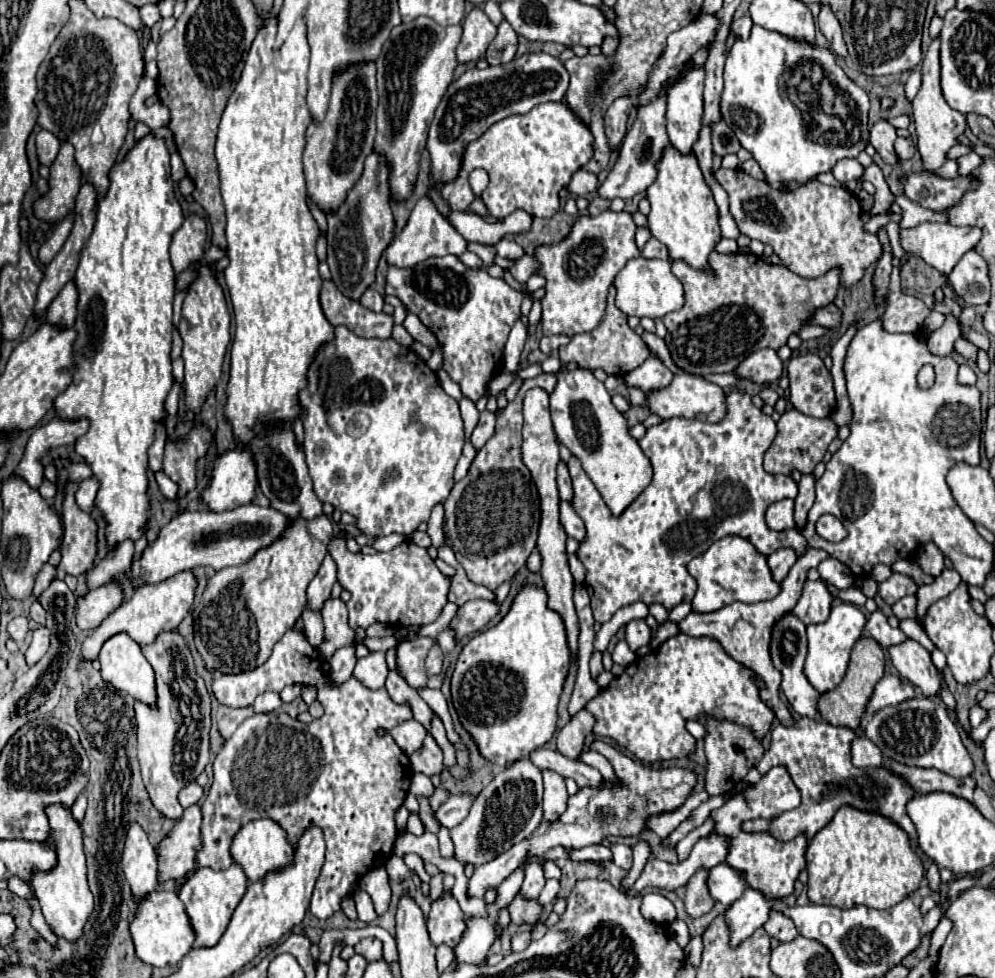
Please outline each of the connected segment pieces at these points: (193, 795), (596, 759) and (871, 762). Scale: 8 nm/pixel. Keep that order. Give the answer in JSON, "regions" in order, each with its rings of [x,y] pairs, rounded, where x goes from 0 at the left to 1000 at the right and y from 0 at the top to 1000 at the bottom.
{"regions":[[[[196,799],[190,801],[188,805],[184,805],[184,807],[180,809],[180,821],[182,821],[184,827],[188,827],[188,825],[200,821],[202,815],[204,815],[204,807],[202,807]]],[[[584,768],[582,776],[584,776],[586,780],[590,780],[590,782],[598,784],[598,786],[608,794],[608,797],[612,797],[612,799],[618,797],[618,790],[616,790],[612,778],[610,778],[604,770],[600,770],[600,768]]],[[[871,754],[857,758],[855,772],[857,772],[859,784],[885,784],[887,782],[887,772],[883,770],[883,766],[879,766],[879,762]]]]}

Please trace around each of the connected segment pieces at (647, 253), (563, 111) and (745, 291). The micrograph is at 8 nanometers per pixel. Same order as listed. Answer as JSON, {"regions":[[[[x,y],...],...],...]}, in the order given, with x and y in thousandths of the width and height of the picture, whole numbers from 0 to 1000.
{"regions":[[[[654,242],[652,246],[650,246],[650,251],[648,251],[648,255],[644,257],[644,261],[646,263],[650,263],[650,265],[666,265],[666,267],[672,267],[672,257],[670,257],[670,253],[666,251],[666,248],[662,248],[658,242]]],[[[568,103],[546,105],[530,118],[514,118],[499,124],[479,144],[471,146],[465,154],[459,183],[445,187],[439,195],[453,214],[471,216],[471,210],[477,206],[471,191],[471,177],[477,171],[483,171],[491,177],[491,191],[483,201],[495,222],[506,224],[518,214],[526,214],[536,222],[552,224],[562,214],[562,195],[594,161],[594,134],[574,116],[574,111],[570,111]]],[[[717,257],[711,267],[711,275],[696,275],[686,265],[674,267],[676,281],[684,287],[688,296],[688,312],[682,318],[670,320],[666,324],[666,330],[672,338],[668,345],[668,351],[676,363],[676,369],[688,377],[690,381],[733,381],[747,369],[747,365],[755,363],[763,357],[783,357],[791,351],[791,345],[795,340],[801,340],[811,324],[823,316],[833,312],[839,306],[841,293],[843,293],[843,275],[837,273],[829,281],[821,285],[807,285],[793,277],[789,271],[775,271],[769,269],[765,263],[757,259],[737,259],[737,261],[725,261]]]]}

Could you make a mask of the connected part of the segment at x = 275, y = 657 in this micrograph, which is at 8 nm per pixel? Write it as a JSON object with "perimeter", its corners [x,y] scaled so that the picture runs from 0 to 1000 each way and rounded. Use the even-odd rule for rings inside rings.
{"perimeter":[[[288,645],[280,657],[276,657],[272,672],[252,686],[244,688],[216,688],[214,696],[214,709],[222,721],[232,723],[232,715],[256,715],[258,711],[266,707],[282,707],[286,700],[303,698],[303,700],[317,700],[319,702],[319,715],[323,717],[327,731],[323,735],[317,735],[315,739],[301,739],[298,735],[292,735],[290,731],[254,731],[246,735],[234,754],[230,754],[216,774],[214,780],[214,803],[204,817],[202,831],[204,831],[204,844],[202,844],[202,868],[196,874],[196,889],[186,893],[182,899],[178,899],[180,911],[188,899],[204,887],[210,887],[214,891],[228,889],[234,878],[230,872],[230,864],[236,856],[236,852],[254,837],[270,835],[284,844],[288,850],[288,856],[292,864],[296,866],[296,856],[309,848],[309,844],[321,844],[327,852],[329,872],[327,872],[327,884],[323,889],[323,895],[317,903],[315,919],[311,931],[319,940],[329,940],[337,931],[343,929],[343,919],[357,907],[359,899],[367,895],[369,891],[381,887],[395,874],[395,862],[397,862],[397,829],[405,823],[405,817],[409,813],[411,801],[413,801],[413,780],[411,774],[401,766],[397,756],[391,752],[391,747],[397,741],[403,741],[413,735],[413,727],[409,721],[397,721],[387,704],[373,707],[365,702],[357,692],[347,696],[345,700],[333,700],[331,694],[321,686],[323,672],[321,666],[315,664],[307,649],[301,645]],[[381,745],[387,747],[387,752],[381,752]]]}

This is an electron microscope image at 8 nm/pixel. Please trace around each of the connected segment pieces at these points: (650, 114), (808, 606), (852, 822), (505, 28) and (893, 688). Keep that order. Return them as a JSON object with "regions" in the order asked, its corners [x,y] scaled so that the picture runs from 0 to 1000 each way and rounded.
{"regions":[[[[666,95],[666,99],[662,99],[662,103],[656,103],[654,107],[640,111],[636,130],[626,144],[620,165],[618,165],[616,173],[612,175],[610,183],[600,193],[602,201],[632,203],[636,199],[648,197],[650,189],[654,189],[658,185],[658,165],[662,165],[662,156],[666,154],[666,148],[670,148],[670,146],[672,146],[672,140],[668,136],[668,95]]],[[[825,592],[821,594],[811,594],[807,600],[807,608],[803,617],[799,619],[797,627],[809,637],[823,637],[831,633],[831,627],[835,623],[837,608],[831,604],[829,596]]],[[[855,823],[843,825],[837,837],[813,860],[809,874],[813,919],[845,929],[855,925],[893,929],[918,913],[928,897],[928,887],[916,868],[914,854],[893,835]]],[[[506,19],[502,26],[502,34],[491,46],[487,60],[491,66],[506,66],[512,64],[518,58],[520,52],[520,34],[514,30],[514,26]]],[[[889,690],[887,694],[881,696],[879,707],[873,713],[873,719],[871,719],[871,725],[869,725],[869,733],[875,733],[877,729],[881,729],[887,723],[912,717],[918,711],[920,711],[918,702],[908,702],[906,694],[891,694],[891,690]]]]}

